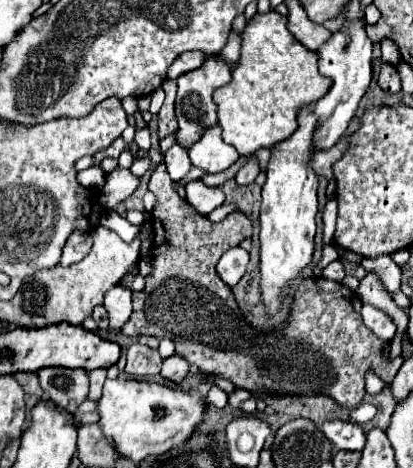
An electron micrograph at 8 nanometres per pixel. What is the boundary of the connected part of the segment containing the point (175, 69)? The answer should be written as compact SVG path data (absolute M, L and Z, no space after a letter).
M188 51L188 53L178 55L178 59L174 59L174 63L168 69L168 79L178 79L180 75L184 75L188 71L198 69L202 65L204 57L206 55L202 55L200 51Z

